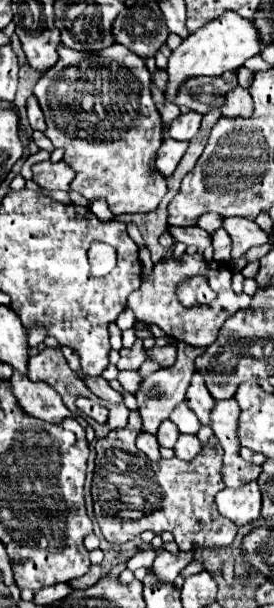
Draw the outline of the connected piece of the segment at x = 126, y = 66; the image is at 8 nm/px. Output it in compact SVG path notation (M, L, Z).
M118 43L112 45L112 47L106 47L106 49L98 51L98 53L80 53L80 51L74 51L74 49L68 49L68 47L60 45L58 55L60 55L58 63L52 69L48 69L40 77L40 81L36 83L34 95L38 97L40 107L42 107L44 115L46 115L48 129L44 131L44 135L52 141L54 147L62 147L64 149L64 163L68 163L76 171L76 179L72 181L72 189L78 191L78 193L82 193L88 199L104 199L108 203L110 211L116 217L118 215L124 215L124 213L148 213L148 211L154 211L158 207L158 203L162 201L162 197L166 195L166 177L162 177L154 169L156 151L158 151L158 147L162 143L162 135L160 135L160 131L162 131L162 119L160 119L160 113L158 113L158 109L156 109L154 101L152 101L152 93L150 93L150 73L148 73L148 69L144 65L144 59L136 57L134 53L128 53L128 49L124 49L124 45L118 45Z

